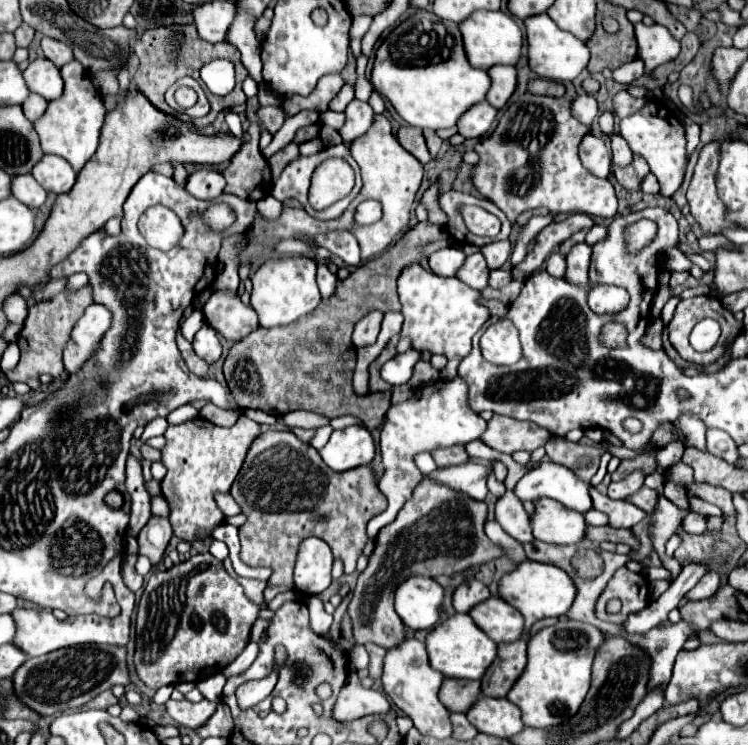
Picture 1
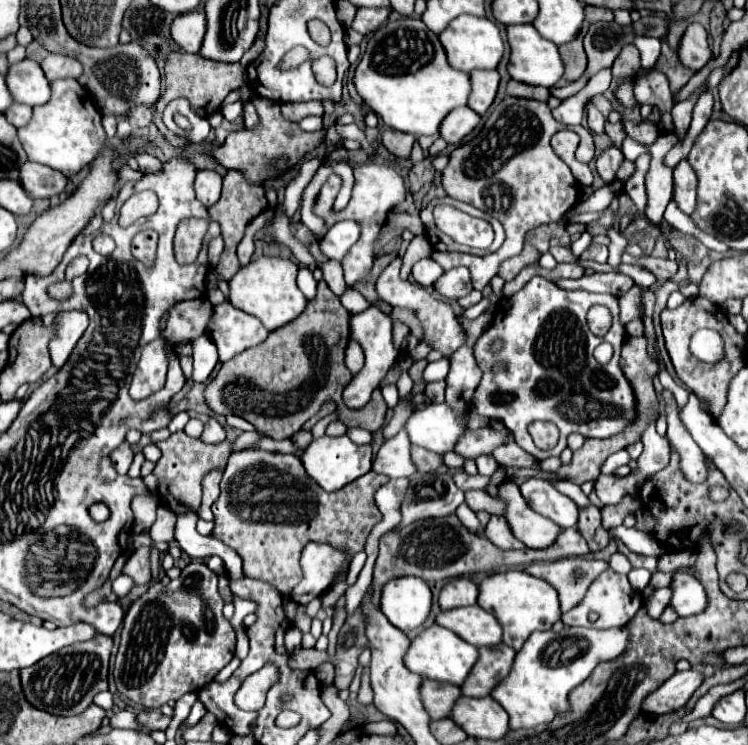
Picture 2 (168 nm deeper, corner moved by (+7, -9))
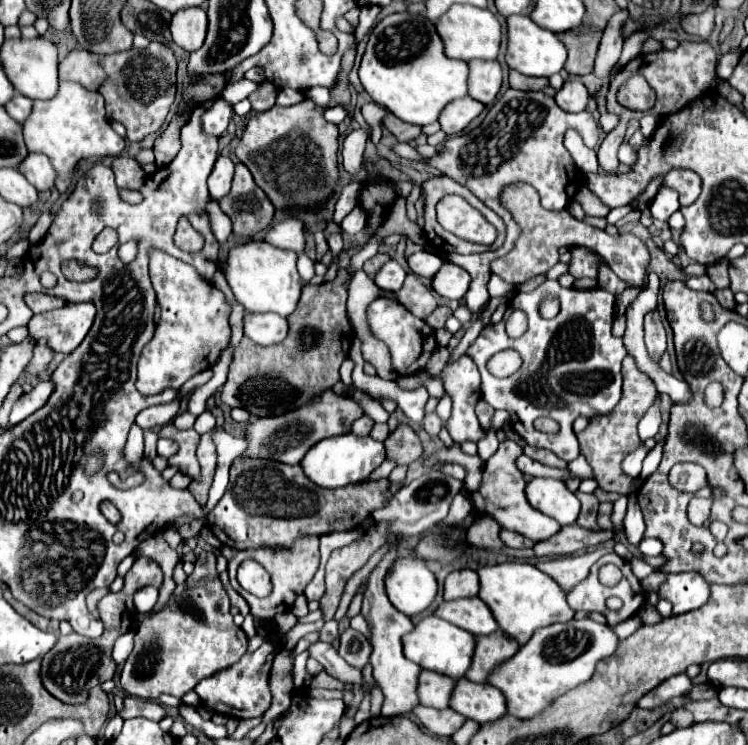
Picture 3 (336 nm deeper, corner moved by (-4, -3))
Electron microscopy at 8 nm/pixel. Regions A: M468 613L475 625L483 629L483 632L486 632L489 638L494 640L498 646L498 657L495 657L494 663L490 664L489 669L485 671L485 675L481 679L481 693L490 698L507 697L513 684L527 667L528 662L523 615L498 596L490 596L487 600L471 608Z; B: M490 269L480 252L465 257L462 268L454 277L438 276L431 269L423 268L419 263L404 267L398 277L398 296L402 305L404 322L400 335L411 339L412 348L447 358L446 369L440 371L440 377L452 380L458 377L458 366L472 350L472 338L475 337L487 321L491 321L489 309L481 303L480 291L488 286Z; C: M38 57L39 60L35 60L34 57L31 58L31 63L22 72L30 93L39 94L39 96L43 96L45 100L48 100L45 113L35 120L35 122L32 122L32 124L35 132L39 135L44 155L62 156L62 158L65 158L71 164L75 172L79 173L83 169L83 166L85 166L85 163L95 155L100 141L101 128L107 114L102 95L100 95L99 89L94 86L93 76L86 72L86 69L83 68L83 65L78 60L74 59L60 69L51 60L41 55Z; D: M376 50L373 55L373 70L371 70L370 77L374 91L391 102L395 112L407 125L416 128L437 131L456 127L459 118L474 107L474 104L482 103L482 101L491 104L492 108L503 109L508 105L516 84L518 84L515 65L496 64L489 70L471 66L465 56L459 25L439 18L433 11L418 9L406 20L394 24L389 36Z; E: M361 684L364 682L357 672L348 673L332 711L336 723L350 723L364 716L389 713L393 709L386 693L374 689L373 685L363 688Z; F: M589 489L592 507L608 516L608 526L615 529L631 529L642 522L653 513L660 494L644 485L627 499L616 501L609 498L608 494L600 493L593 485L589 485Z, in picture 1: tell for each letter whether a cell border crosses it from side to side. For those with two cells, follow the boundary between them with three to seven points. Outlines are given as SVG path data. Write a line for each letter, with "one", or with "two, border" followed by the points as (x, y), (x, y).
A: two, border (524, 638), (510, 642), (497, 644)
B: two, border (454, 278), (460, 279), (479, 291)
C: two, border (60, 69), (63, 91), (54, 99), (48, 101)
D: two, border (485, 71), (490, 77), (490, 85), (485, 95), (486, 100)
E: one
F: two, border (625, 500), (636, 505), (648, 515)

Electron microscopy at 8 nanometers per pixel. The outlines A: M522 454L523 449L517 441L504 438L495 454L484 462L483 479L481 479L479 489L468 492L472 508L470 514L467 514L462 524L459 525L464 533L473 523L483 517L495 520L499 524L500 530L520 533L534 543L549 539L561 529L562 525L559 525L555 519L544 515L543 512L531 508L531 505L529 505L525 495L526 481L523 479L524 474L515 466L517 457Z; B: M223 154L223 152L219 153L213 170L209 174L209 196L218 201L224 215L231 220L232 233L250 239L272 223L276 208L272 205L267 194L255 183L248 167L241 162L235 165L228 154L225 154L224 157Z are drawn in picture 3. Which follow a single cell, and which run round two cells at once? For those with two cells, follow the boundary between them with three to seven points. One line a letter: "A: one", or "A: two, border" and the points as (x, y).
A: one
B: two, border (236, 165), (233, 169), (231, 186), (218, 202)

